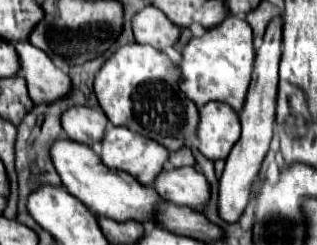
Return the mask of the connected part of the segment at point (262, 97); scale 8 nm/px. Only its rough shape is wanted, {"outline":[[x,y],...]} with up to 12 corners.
{"outline":[[281,20],[257,50],[239,112],[241,138],[225,160],[217,210],[235,224],[269,150]]}

